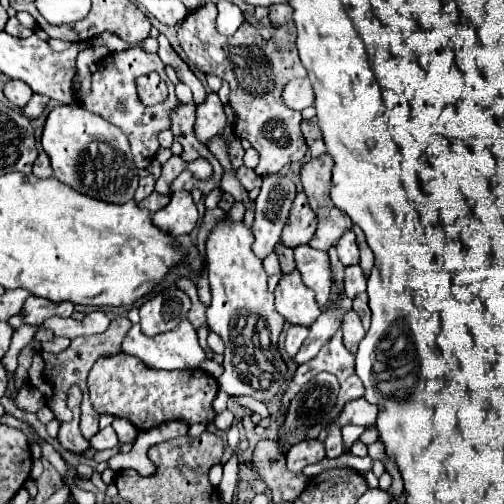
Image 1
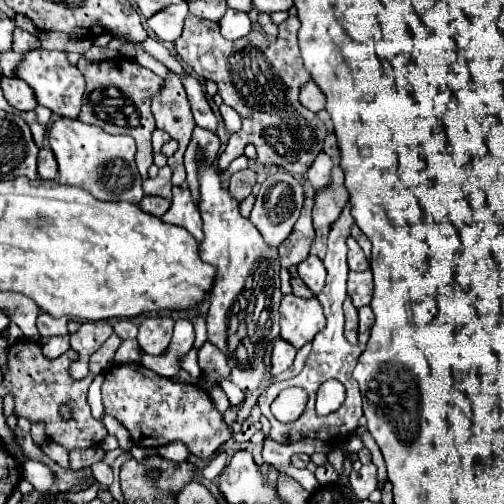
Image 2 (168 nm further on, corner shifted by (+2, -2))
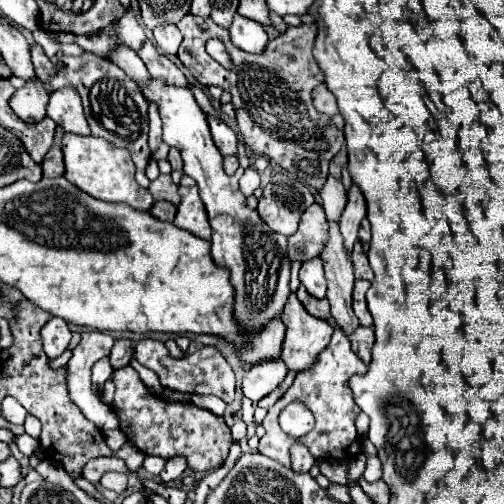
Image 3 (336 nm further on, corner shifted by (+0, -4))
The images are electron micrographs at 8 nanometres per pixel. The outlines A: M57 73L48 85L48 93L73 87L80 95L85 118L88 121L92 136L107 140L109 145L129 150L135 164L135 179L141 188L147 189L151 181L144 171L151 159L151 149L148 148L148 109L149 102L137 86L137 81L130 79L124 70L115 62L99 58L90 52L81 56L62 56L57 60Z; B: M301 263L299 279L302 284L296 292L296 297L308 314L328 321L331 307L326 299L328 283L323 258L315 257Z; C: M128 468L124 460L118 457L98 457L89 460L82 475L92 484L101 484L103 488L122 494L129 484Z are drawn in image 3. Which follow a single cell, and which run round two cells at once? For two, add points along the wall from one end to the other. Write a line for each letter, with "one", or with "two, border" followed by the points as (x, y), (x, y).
A: one
B: two, border (301, 285), (311, 295), (318, 298), (325, 297)
C: two, border (126, 474), (108, 471), (100, 479), (100, 482)

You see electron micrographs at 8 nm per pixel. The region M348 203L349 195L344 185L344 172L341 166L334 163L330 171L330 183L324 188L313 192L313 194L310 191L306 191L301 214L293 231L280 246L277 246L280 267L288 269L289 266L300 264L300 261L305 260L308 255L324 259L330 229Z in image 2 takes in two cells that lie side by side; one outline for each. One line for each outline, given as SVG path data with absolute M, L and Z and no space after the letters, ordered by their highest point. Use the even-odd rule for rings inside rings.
M334 163L330 171L330 183L313 192L313 200L311 216L315 237L309 255L324 259L330 229L340 217L342 209L349 203L348 191L344 185L344 172L337 163Z
M306 191L301 214L293 231L280 246L277 246L278 261L280 261L281 268L288 269L289 266L300 264L300 261L308 257L315 237L313 218L311 216L313 205L313 194L310 191Z

